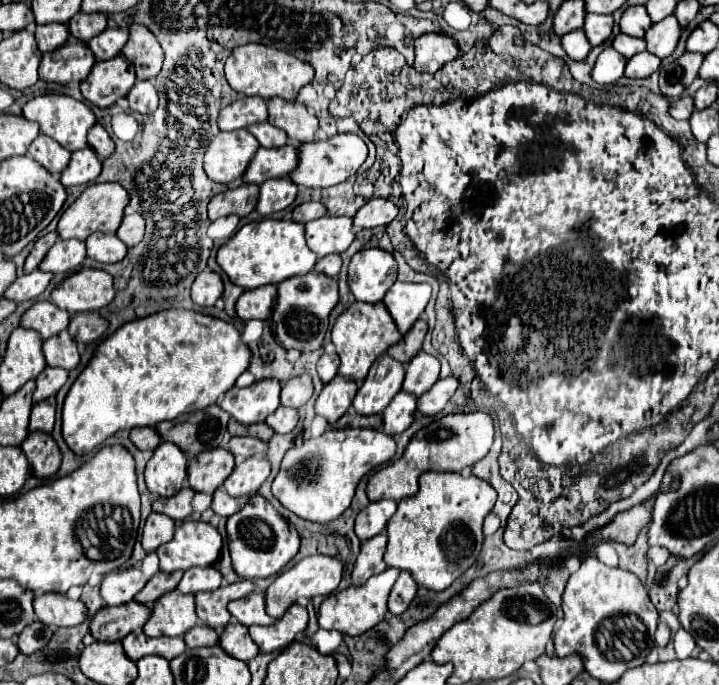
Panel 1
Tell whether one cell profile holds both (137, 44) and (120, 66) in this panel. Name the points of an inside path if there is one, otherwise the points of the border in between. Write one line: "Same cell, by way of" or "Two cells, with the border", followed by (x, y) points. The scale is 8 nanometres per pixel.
Two cells, with the border (121, 54), (124, 57), (126, 57), (128, 61), (132, 62), (133, 70), (136, 74), (137, 80)

